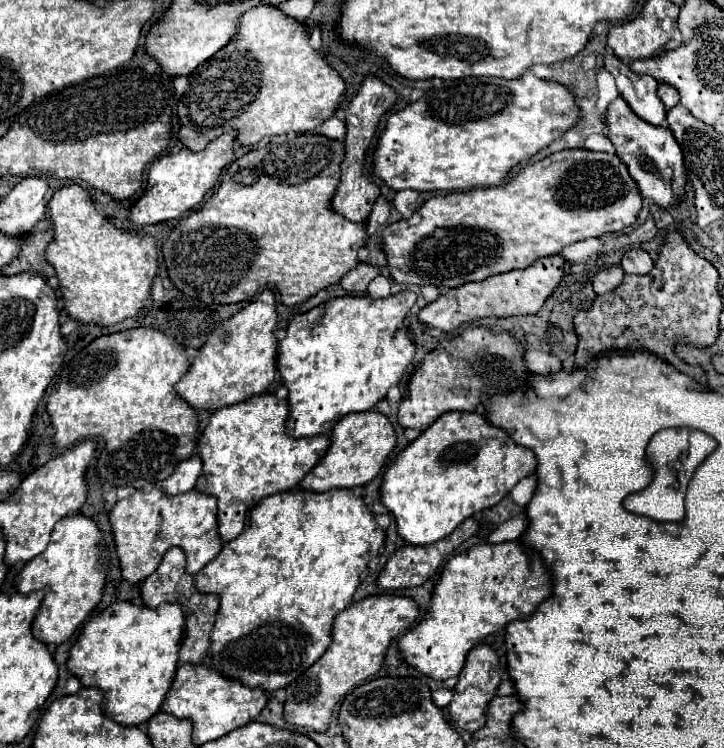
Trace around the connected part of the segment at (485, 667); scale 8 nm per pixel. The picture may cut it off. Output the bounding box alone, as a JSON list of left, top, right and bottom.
[449,644,505,732]

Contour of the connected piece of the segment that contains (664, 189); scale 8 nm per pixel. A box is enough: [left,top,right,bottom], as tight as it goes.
[607,98,689,208]

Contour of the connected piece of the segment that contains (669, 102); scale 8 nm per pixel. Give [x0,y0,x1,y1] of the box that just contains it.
[657,84,679,110]

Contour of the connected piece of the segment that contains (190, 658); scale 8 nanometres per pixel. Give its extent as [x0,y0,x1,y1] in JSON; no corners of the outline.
[141,546,219,664]

